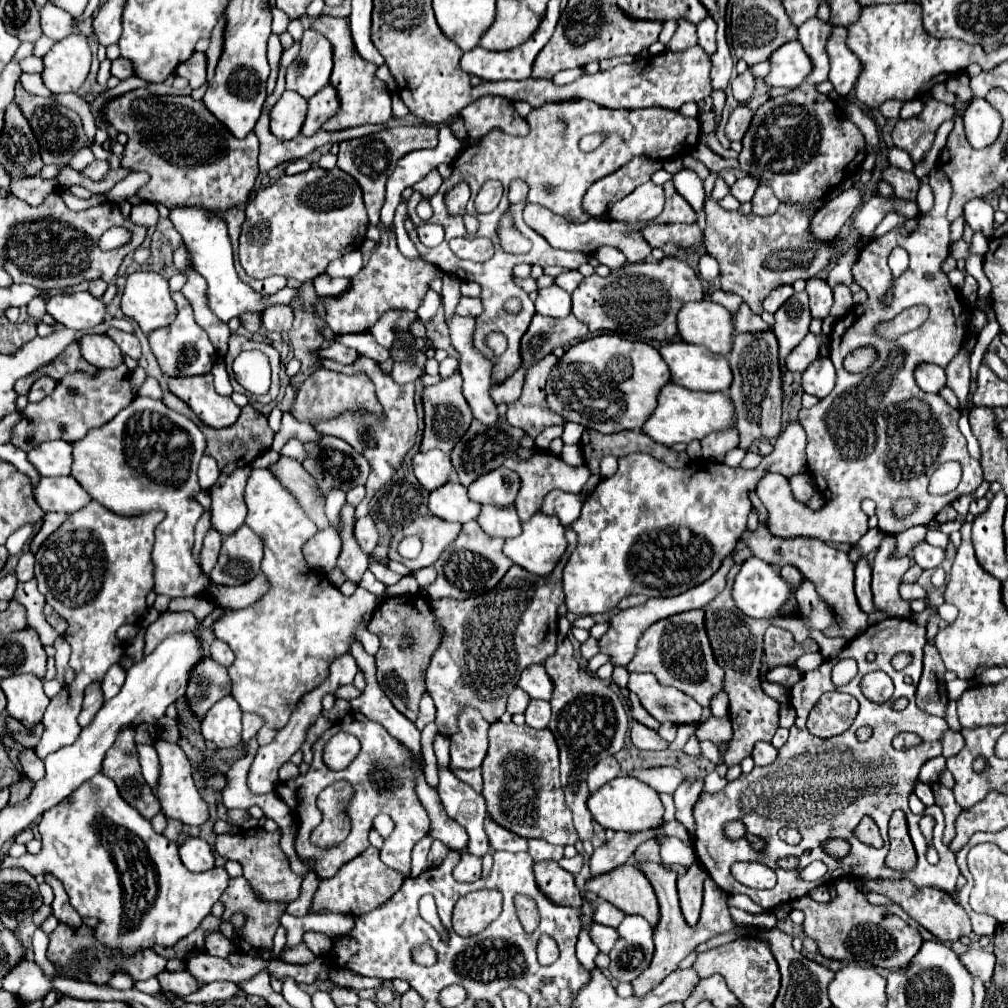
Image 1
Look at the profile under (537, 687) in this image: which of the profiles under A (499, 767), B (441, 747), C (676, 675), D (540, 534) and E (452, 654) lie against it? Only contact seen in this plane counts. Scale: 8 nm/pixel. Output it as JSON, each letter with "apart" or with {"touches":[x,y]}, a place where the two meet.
{"A":"apart","B":"apart","C":"apart","D":"apart","E":{"touches":[525,669]}}

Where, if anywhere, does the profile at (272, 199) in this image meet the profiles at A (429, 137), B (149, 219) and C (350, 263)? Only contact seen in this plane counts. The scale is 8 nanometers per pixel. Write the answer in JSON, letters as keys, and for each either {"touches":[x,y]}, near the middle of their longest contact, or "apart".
{"A":{"touches":[359,187]},"B":"apart","C":{"touches":[340,257]}}

